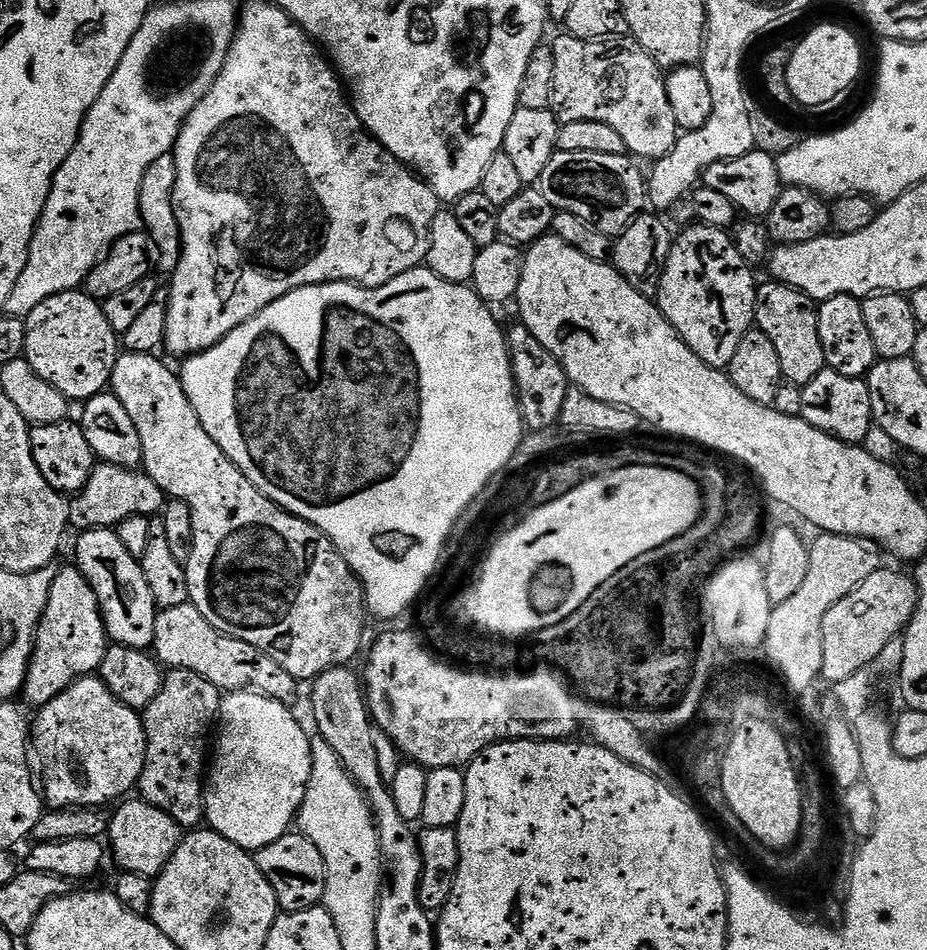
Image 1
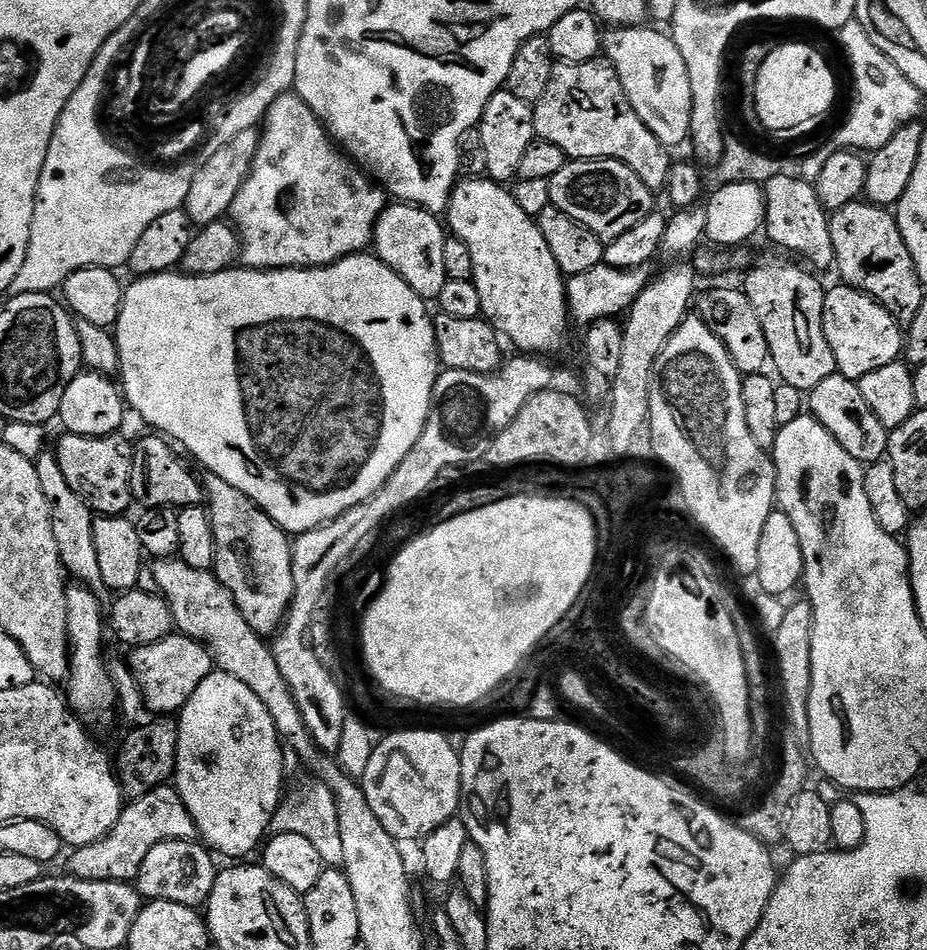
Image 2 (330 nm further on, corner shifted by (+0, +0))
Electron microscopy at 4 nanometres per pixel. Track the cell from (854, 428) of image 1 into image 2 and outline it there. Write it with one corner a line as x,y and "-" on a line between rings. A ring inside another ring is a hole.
839,374
826,378
814,386
814,390
806,396
807,411
818,423
826,426
830,434
854,458
862,465
877,464
888,455
889,429
874,418
874,413
870,411
870,406
866,406
866,401
862,399
862,390
859,383

